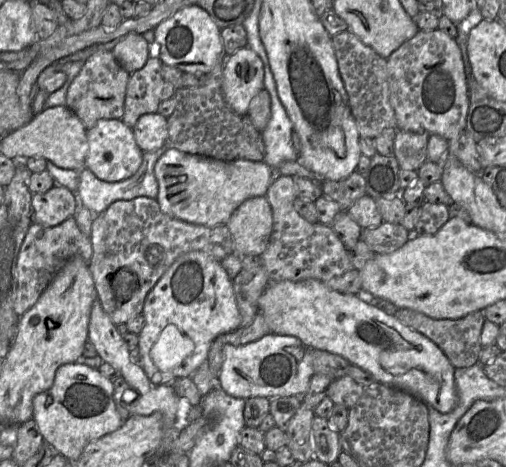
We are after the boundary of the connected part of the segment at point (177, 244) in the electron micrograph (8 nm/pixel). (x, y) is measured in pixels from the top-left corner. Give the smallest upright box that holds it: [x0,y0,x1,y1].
[89,197,234,325]

